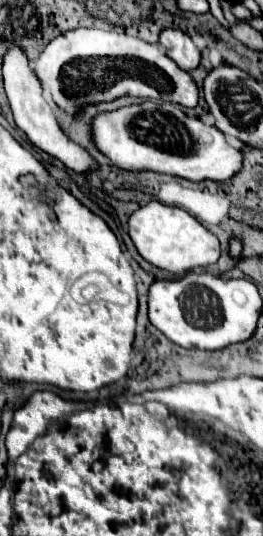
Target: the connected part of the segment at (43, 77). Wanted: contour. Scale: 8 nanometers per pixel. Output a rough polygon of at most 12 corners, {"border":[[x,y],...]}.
{"border":[[97,28],[35,62],[71,116],[121,96],[199,104],[153,44]]}

